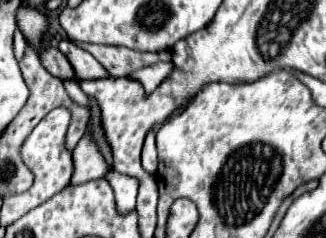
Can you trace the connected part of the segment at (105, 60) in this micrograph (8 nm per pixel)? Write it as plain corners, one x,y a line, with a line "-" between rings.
72,40
72,42
78,44
80,48
84,48
86,52
90,52
104,66
108,66
110,76
126,76
132,70
140,70
140,68
156,64
156,62
170,62
170,52
168,50
162,50
162,52
138,52
138,50
124,48
124,46
102,46
102,44
86,44
86,42
76,42
76,40

